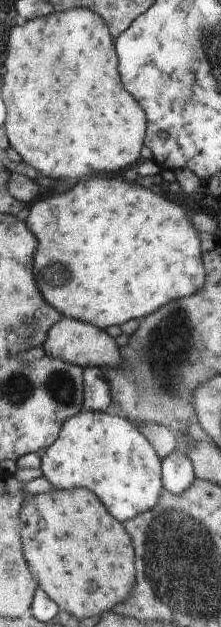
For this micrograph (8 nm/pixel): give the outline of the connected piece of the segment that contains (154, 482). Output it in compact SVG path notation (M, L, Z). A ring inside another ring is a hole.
M83 410L64 423L60 437L41 457L41 470L52 488L82 487L91 491L118 521L151 510L163 487L180 495L195 478L192 462L182 449L174 449L160 459L130 419L90 410Z

